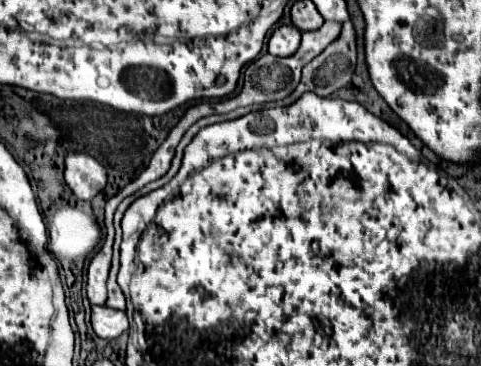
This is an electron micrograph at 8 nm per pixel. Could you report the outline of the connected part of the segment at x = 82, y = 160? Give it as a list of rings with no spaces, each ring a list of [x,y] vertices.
[[[89,153],[65,155],[65,181],[77,199],[93,199],[107,185],[107,169]]]

